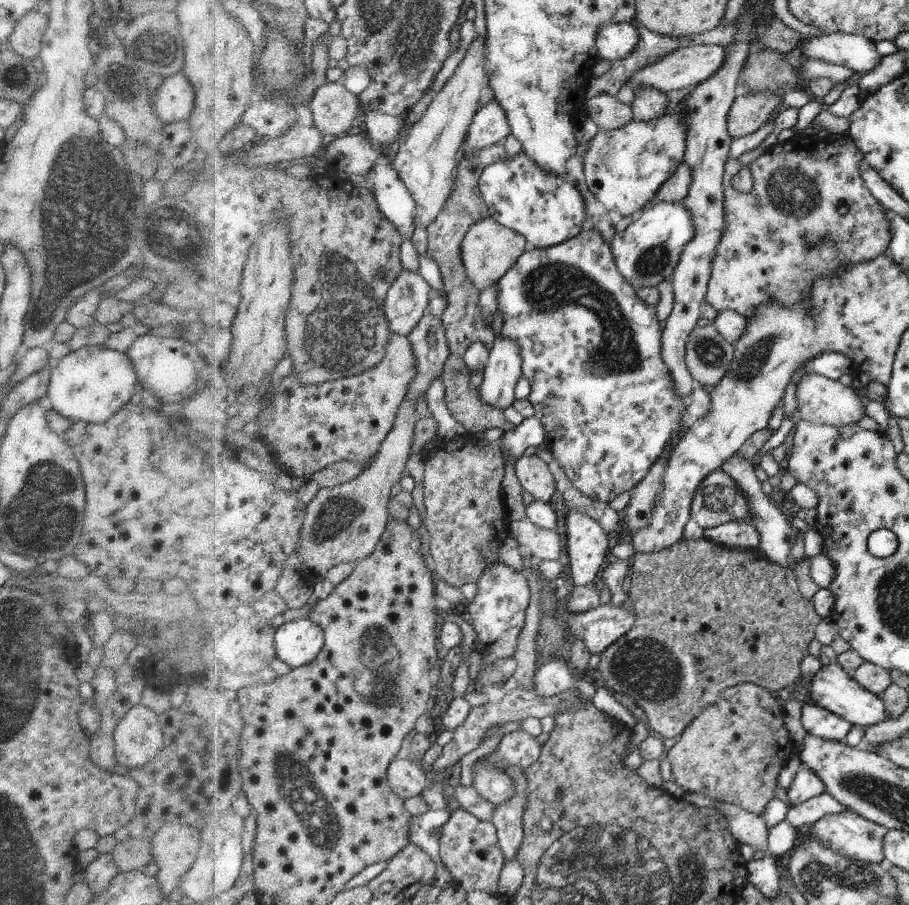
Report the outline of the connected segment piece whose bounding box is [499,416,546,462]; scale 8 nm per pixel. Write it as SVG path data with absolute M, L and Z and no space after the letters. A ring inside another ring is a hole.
M535 416L524 419L513 430L506 431L499 440L503 460L520 460L528 446L540 446L546 440L546 431Z

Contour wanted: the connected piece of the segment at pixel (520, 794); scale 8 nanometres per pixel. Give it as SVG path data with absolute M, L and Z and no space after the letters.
M508 766L505 770L516 786L514 796L508 802L494 807L492 823L496 827L500 850L505 860L516 859L524 842L524 814L527 805L527 780L525 769L520 766Z

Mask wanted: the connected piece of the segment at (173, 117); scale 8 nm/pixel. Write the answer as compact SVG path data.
M184 72L163 79L153 100L154 114L164 124L183 121L194 108L195 94Z

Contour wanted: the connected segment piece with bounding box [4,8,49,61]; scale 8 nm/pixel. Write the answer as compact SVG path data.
M34 8L16 23L4 45L32 61L33 58L39 56L41 40L48 23L49 16Z

